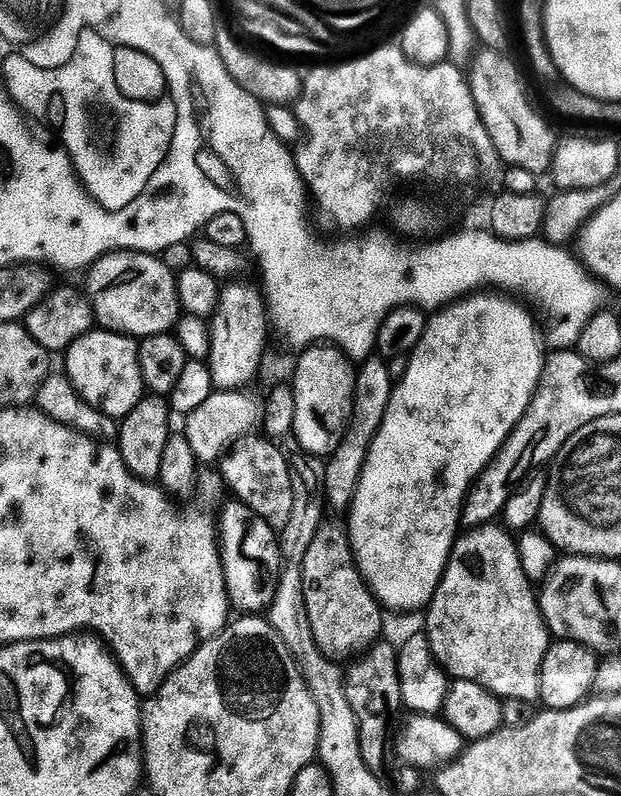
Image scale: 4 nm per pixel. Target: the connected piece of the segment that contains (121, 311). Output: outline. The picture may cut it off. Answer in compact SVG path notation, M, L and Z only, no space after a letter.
M113 250L92 264L88 274L86 295L92 301L92 311L96 314L96 324L101 329L122 332L125 336L133 338L143 338L157 336L163 332L171 333L179 324L182 309L177 277L164 265L164 261L159 255L131 250Z

